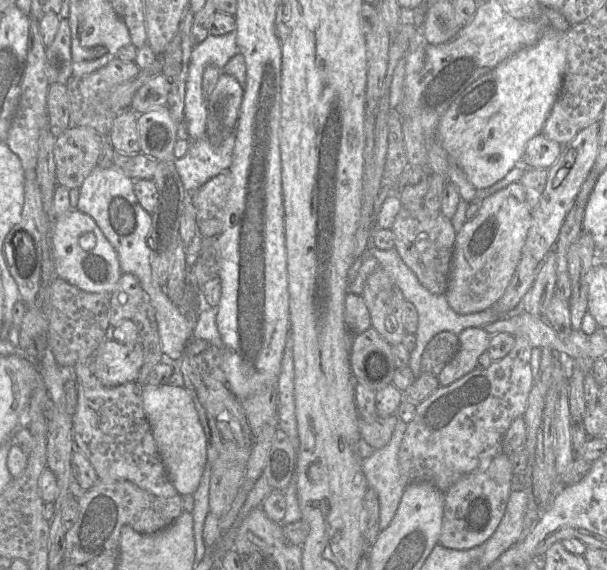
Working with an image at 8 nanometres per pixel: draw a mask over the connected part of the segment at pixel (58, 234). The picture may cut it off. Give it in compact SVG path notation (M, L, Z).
M70 209L57 216L51 237L55 275L81 290L110 294L121 275L117 253L91 216Z

